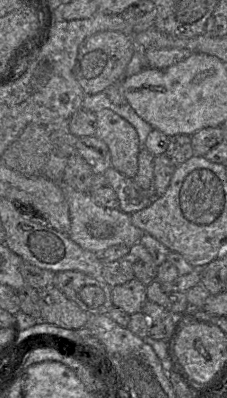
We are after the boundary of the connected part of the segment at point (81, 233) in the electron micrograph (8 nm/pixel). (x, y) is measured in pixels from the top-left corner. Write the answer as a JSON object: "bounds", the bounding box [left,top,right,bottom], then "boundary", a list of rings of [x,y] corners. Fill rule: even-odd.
{"bounds":[61,185,144,255],"boundary":[[[66,185],[61,186],[69,208],[68,236],[81,248],[99,255],[109,247],[124,245],[130,248],[140,241],[144,232],[132,224],[129,214],[122,212],[119,208],[106,208],[98,205],[88,192],[80,192]]]}

